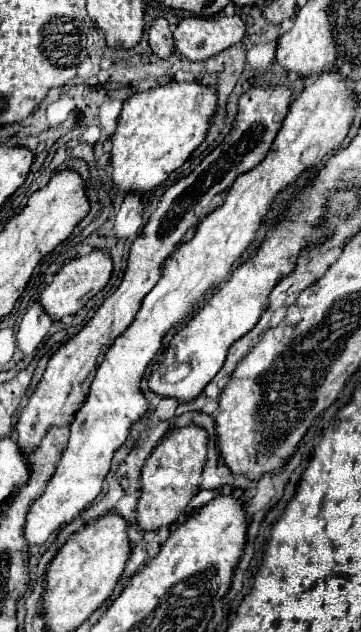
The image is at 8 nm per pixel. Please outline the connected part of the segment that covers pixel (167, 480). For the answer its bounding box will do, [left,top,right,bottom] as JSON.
[137,423,209,531]

